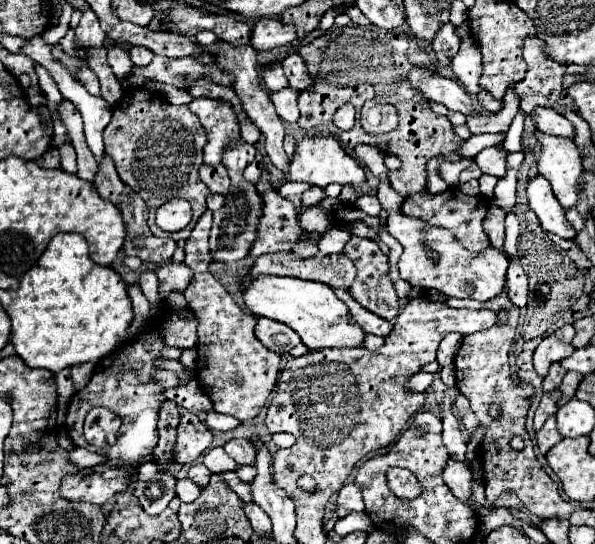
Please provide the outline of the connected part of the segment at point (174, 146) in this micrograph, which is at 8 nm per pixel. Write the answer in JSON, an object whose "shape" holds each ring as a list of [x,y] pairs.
{"shape":[[[125,90],[103,132],[103,142],[105,152],[115,160],[119,178],[145,200],[149,208],[149,226],[155,224],[157,208],[175,196],[191,202],[195,214],[193,222],[207,210],[205,198],[211,190],[207,190],[199,178],[207,134],[189,106],[173,106],[155,90]]]}

